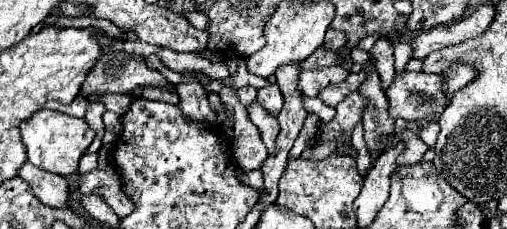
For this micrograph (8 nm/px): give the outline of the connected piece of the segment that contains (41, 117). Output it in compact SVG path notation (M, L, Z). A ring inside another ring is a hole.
M41 109L31 119L21 123L21 139L27 149L27 159L35 167L41 167L41 169L45 169L49 173L57 173L57 175L71 175L77 171L79 159L81 159L83 151L91 145L95 135L97 135L95 129L89 127L85 119L69 117L65 113L49 111L49 109Z

